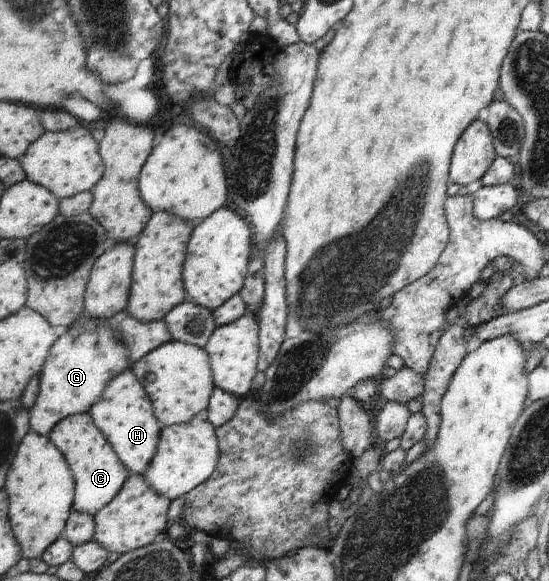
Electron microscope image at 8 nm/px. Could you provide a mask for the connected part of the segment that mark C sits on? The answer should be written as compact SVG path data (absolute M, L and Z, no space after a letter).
M91 413L78 414L64 418L54 426L49 437L52 442L65 454L66 460L73 470L77 485L73 510L95 515L106 508L118 496L122 487L132 473L114 450L109 439L97 427Z

